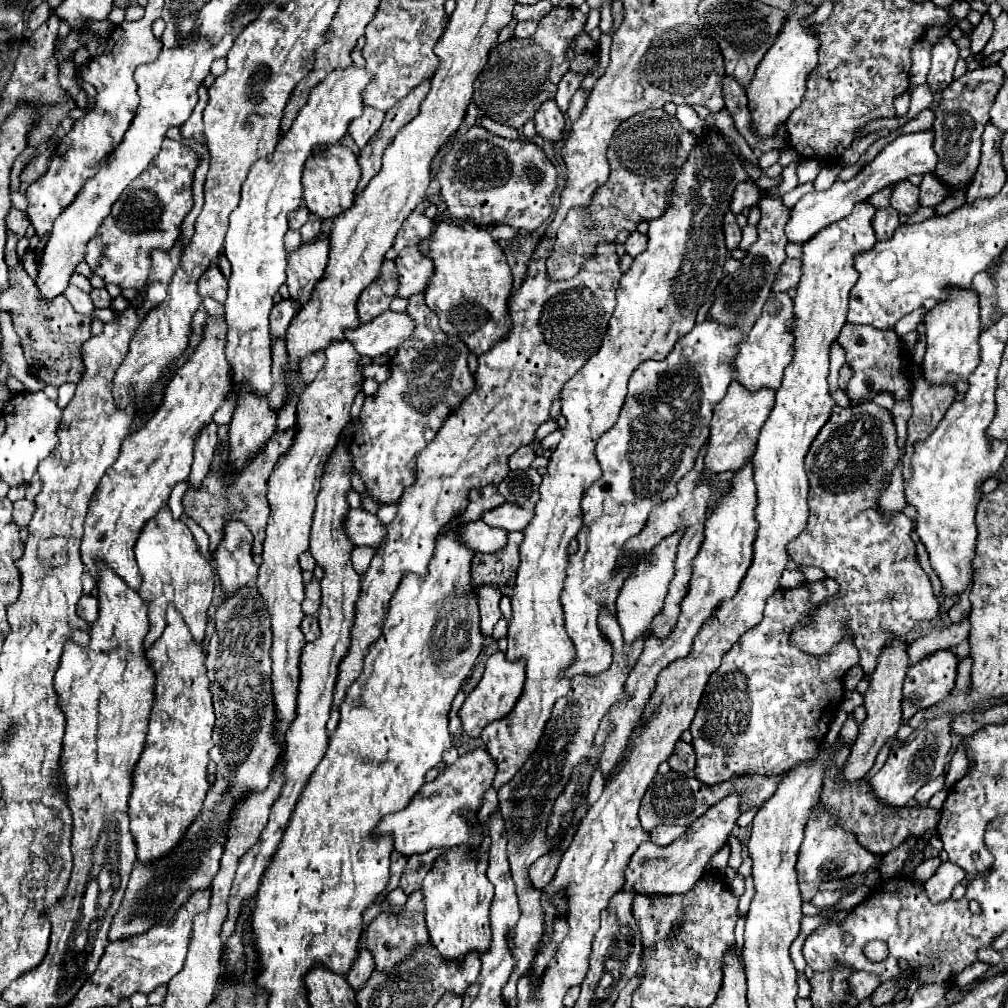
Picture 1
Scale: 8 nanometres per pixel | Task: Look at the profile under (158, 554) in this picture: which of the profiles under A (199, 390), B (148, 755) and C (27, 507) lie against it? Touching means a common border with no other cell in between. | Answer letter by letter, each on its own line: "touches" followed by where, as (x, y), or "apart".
A: touches (135, 545)
B: touches (183, 621)
C: apart

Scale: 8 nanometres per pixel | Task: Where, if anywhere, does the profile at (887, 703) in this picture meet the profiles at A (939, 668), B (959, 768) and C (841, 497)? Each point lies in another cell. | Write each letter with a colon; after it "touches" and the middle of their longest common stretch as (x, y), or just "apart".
A: touches (902, 695)
B: apart
C: touches (877, 660)

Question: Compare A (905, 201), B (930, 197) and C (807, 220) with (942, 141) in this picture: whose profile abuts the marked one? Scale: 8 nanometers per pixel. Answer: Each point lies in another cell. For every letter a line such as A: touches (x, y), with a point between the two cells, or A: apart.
A: apart
B: touches (942, 181)
C: touches (934, 149)

